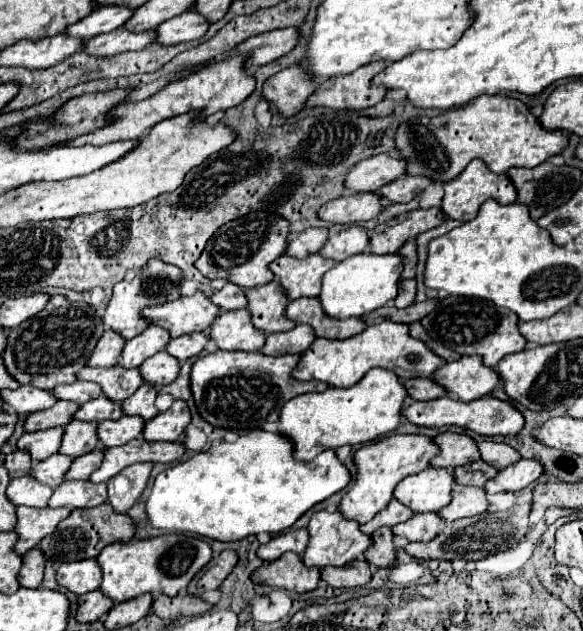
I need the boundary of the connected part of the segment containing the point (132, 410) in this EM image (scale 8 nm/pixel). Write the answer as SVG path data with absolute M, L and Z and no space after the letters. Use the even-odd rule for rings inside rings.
M142 384L130 398L126 398L120 408L126 416L140 416L144 420L150 420L158 414L156 406L154 406L154 400L156 400L158 392L152 384Z

